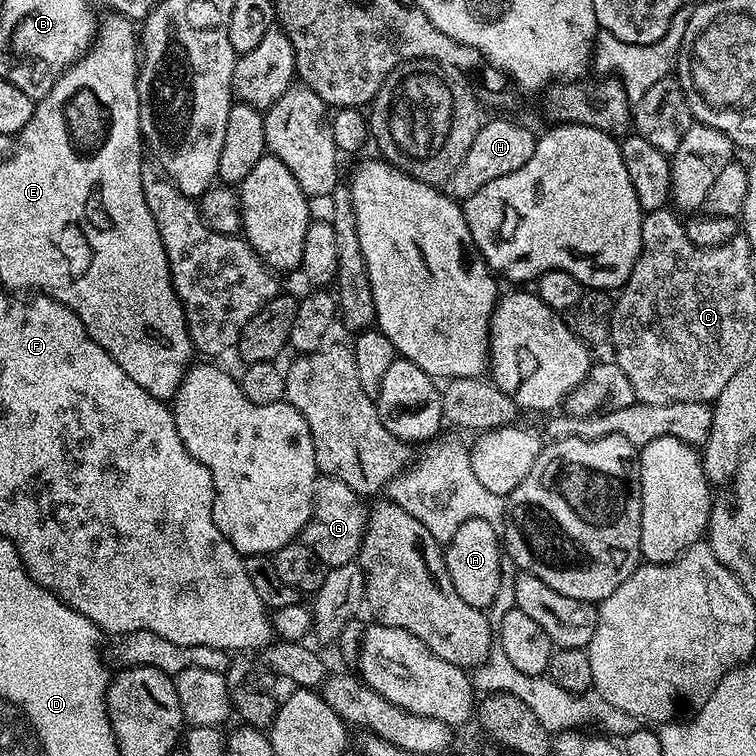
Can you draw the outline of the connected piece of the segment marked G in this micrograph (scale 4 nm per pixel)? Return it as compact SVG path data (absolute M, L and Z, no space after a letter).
M321 475L316 482L316 502L312 506L312 518L302 533L303 543L310 545L314 554L318 554L320 561L328 568L346 566L359 557L364 529L367 527L368 508L360 493L338 478Z

